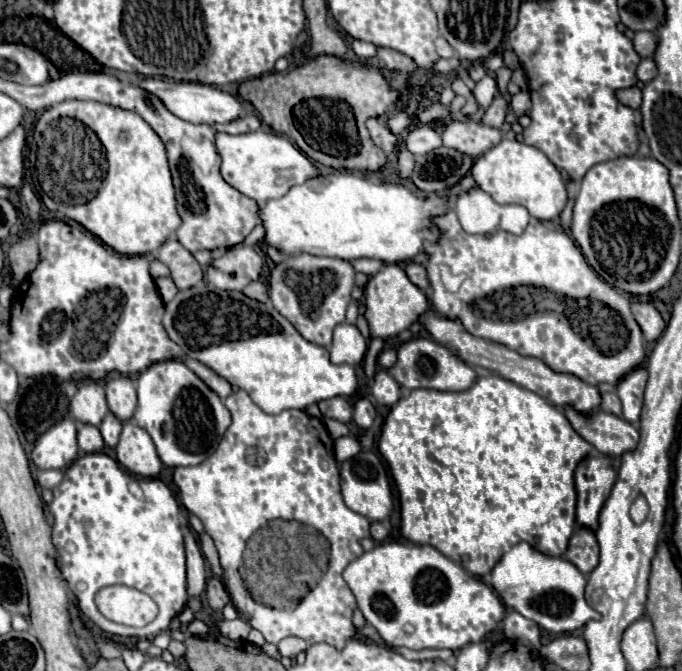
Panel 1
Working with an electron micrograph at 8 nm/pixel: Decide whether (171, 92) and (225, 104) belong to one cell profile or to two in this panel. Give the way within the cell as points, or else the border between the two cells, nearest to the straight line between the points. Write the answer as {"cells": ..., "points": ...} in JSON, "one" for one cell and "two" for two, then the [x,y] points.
{"cells":"one","points":[[198,91]]}

